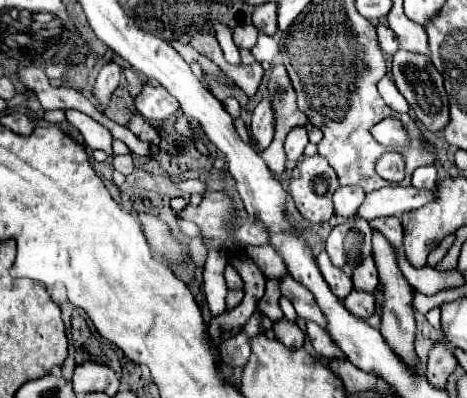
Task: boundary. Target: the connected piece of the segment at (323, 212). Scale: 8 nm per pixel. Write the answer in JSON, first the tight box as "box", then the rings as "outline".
{"box":[289,155,337,223],"outline":[[[321,155],[301,159],[291,171],[289,195],[307,221],[325,223],[333,217],[331,197],[337,189],[337,173]]]}

